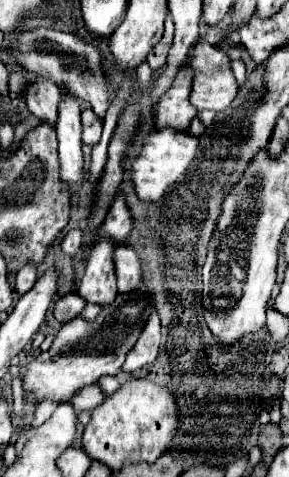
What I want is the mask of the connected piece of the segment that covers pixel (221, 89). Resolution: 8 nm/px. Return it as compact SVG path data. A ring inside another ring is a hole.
M199 40L191 56L187 64L193 66L195 76L189 100L197 110L223 112L239 90L231 70L231 58L223 48L211 46L207 40Z

